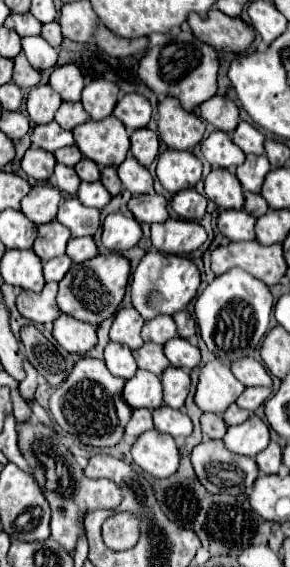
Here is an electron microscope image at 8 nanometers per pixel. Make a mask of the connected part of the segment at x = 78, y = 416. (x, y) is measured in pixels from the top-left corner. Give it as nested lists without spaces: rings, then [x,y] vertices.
[[[81,357],[75,363],[71,375],[51,395],[49,399],[51,415],[61,425],[63,431],[77,435],[85,445],[93,445],[93,447],[117,445],[123,439],[125,425],[133,413],[133,409],[121,397],[123,385],[125,379],[113,377],[105,361],[93,357]]]

